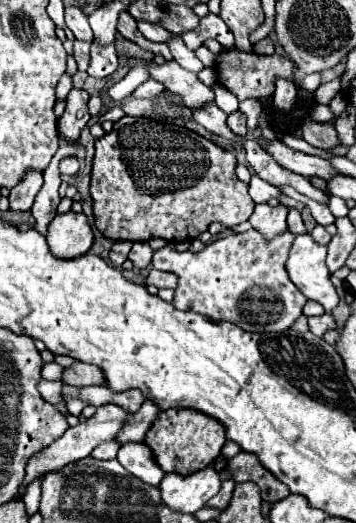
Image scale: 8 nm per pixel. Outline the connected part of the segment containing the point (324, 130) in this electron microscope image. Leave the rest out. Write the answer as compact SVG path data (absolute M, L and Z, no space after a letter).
M310 122L308 126L302 126L302 138L320 150L332 150L340 146L340 138L332 122Z

